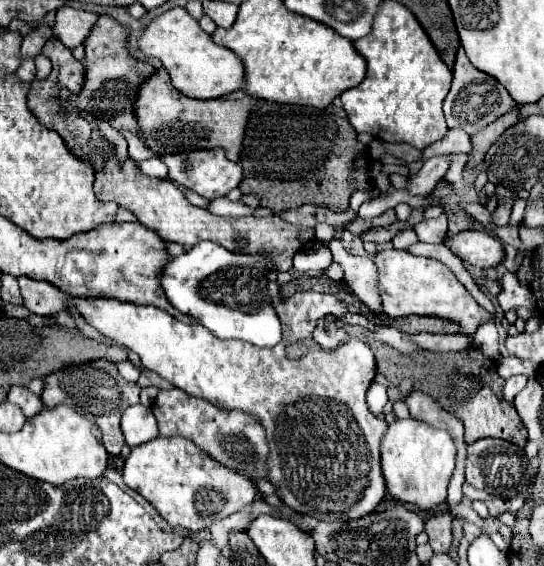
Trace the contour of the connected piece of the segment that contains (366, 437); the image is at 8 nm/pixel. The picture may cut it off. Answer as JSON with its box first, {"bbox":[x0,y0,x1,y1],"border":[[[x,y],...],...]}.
{"bbox":[18,277,388,521],"border":[[[20,277],[18,283],[24,295],[24,307],[32,313],[56,315],[60,311],[68,311],[68,305],[74,305],[78,315],[88,325],[96,327],[102,335],[118,341],[118,345],[124,345],[138,353],[146,369],[156,371],[160,377],[168,379],[172,385],[180,387],[188,395],[212,401],[220,409],[244,409],[260,417],[270,445],[268,481],[276,487],[278,497],[290,509],[316,517],[320,521],[348,521],[372,513],[384,497],[386,485],[380,473],[380,437],[384,435],[384,429],[388,425],[386,421],[378,419],[366,405],[366,391],[376,375],[376,361],[370,347],[358,339],[350,339],[346,343],[340,343],[334,351],[308,351],[302,359],[288,359],[286,355],[288,343],[312,337],[312,331],[320,317],[342,315],[346,311],[346,305],[338,301],[334,295],[304,291],[294,293],[288,299],[282,299],[280,285],[270,283],[272,303],[276,305],[276,313],[282,325],[290,327],[290,333],[288,339],[280,341],[272,349],[262,349],[246,341],[218,339],[202,325],[186,325],[158,307],[120,303],[118,299],[110,297],[72,297],[48,281],[36,281],[28,277]]]}

